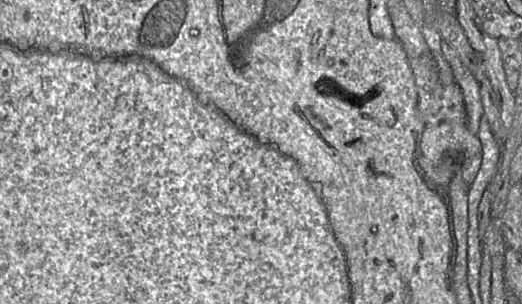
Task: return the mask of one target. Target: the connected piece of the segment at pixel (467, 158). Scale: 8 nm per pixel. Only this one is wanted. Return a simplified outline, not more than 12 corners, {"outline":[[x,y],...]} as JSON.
{"outline":[[465,121],[423,130],[416,163],[431,186],[472,183],[479,143]]}

